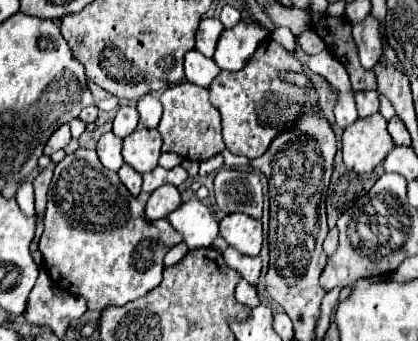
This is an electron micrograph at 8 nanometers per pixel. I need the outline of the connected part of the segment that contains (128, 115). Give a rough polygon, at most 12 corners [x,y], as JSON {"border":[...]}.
{"border":[[122,106],[114,118],[114,134],[130,136],[138,126],[138,110]]}

